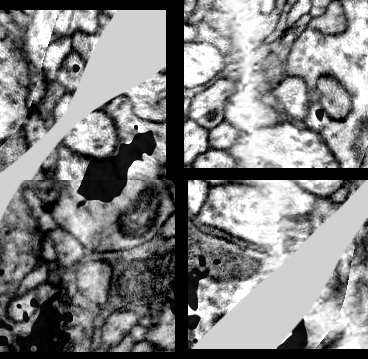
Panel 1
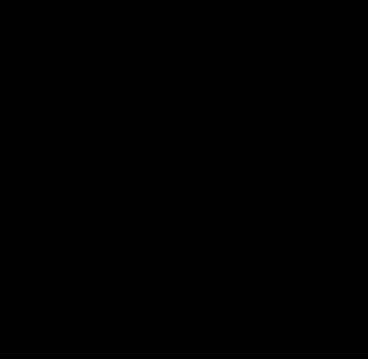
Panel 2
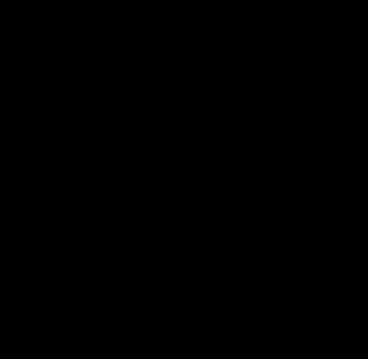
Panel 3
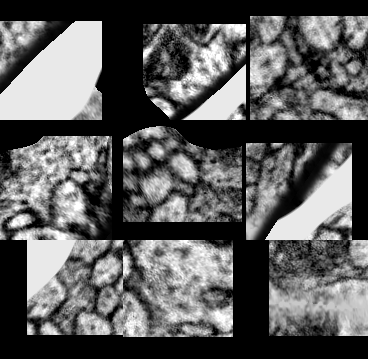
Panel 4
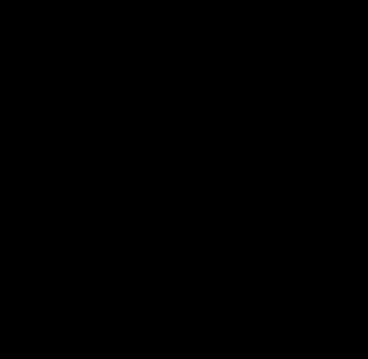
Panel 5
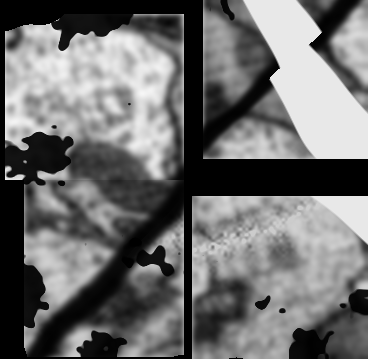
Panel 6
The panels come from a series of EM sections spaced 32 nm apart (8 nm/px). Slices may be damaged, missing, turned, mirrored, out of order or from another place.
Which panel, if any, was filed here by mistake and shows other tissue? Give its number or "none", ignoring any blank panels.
6

